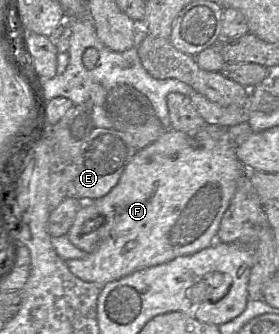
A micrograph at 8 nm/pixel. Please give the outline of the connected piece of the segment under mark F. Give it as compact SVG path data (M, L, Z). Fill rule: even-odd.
M205 124L195 134L187 134L171 128L167 129L155 142L137 151L124 168L117 185L106 196L94 201L94 204L105 219L103 237L96 250L92 253L87 253L85 258L65 261L69 271L82 281L103 286L137 270L160 265L179 256L193 254L209 247L216 241L222 216L236 192L239 178L245 171L248 171L248 169L245 169L238 159L235 146L228 138L227 128Z

